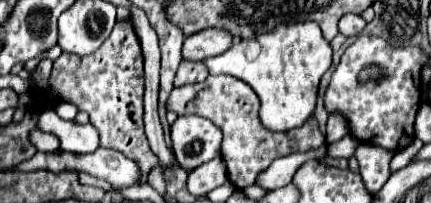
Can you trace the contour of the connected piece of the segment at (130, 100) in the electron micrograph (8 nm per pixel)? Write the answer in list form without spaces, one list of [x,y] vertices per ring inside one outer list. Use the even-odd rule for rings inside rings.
[[[131,18],[117,20],[111,36],[101,44],[97,52],[91,56],[71,56],[61,54],[47,80],[45,98],[49,104],[57,102],[71,102],[79,110],[85,110],[91,118],[91,124],[99,132],[99,146],[101,148],[115,148],[131,158],[139,170],[141,178],[139,184],[147,184],[147,176],[151,168],[159,164],[159,158],[151,152],[145,130],[143,130],[143,54],[141,44],[135,34]]]

